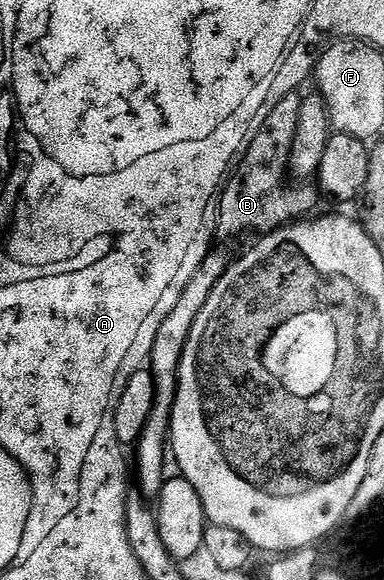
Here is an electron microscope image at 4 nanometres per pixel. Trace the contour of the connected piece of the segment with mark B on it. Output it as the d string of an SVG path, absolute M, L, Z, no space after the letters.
M298 95L285 96L270 108L257 131L246 141L233 171L224 179L217 192L217 203L213 208L217 239L235 240L246 232L266 234L310 217L316 211L314 208L321 201L321 196L314 187L279 188L287 174L287 154L297 124L300 101Z

